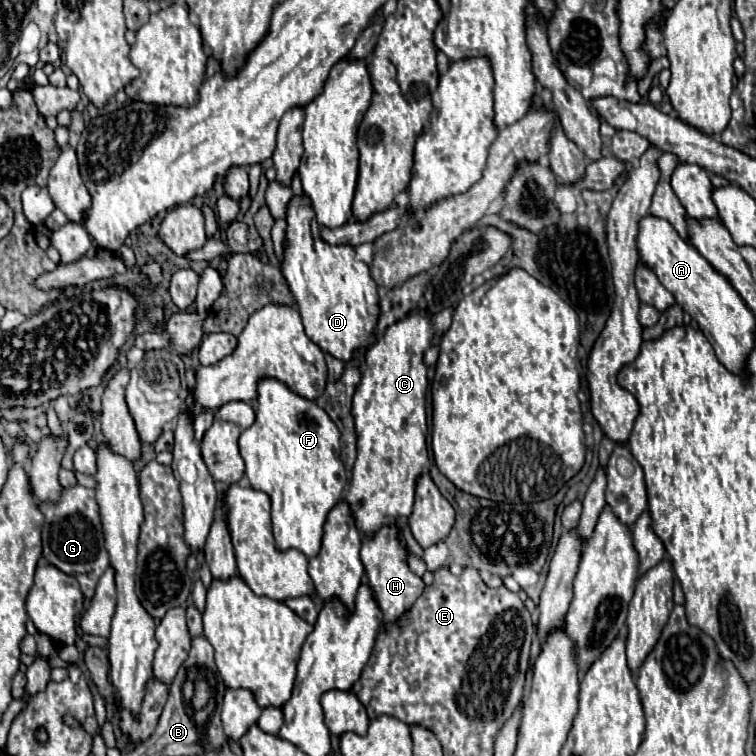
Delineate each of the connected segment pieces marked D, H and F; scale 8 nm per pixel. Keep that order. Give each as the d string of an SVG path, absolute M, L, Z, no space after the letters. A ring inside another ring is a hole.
M302 193L286 205L286 235L280 271L296 299L306 335L330 355L350 361L354 349L368 347L374 337L378 309L378 287L370 277L370 269L356 257L354 245L330 245L320 237L310 199Z
M380 527L372 537L364 537L362 541L362 563L366 569L366 577L368 583L374 591L374 597L384 613L384 623L396 621L408 607L412 607L412 603L422 595L424 591L424 581L422 577L414 575L406 563L408 553L404 549L404 545L398 539L398 527Z
M264 377L258 381L256 421L240 435L240 455L244 459L244 475L252 489L260 489L272 499L272 525L278 549L300 549L306 557L320 551L322 527L330 509L342 499L346 469L340 459L340 431L328 413L306 397L294 393L282 381Z

